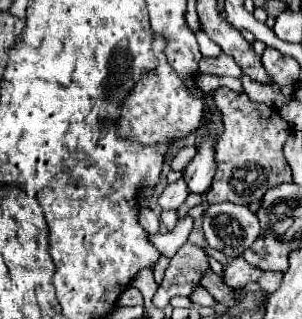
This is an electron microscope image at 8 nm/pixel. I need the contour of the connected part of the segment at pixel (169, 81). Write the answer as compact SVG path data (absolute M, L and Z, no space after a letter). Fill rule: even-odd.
M154 35L152 49L156 57L160 59L160 65L156 71L146 73L126 97L126 103L122 107L120 129L128 139L138 141L140 145L158 145L166 141L178 143L182 137L198 129L202 113L204 113L204 105L200 99L194 99L186 91L184 81L168 65L166 55L164 55L164 39L160 35Z

